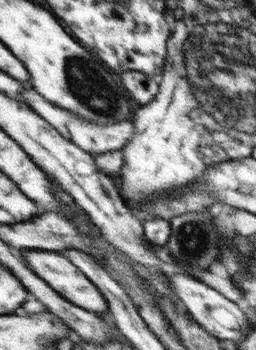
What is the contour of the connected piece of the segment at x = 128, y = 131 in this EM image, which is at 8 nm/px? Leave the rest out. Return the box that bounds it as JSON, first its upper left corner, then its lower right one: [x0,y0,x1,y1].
[24,87,137,155]

